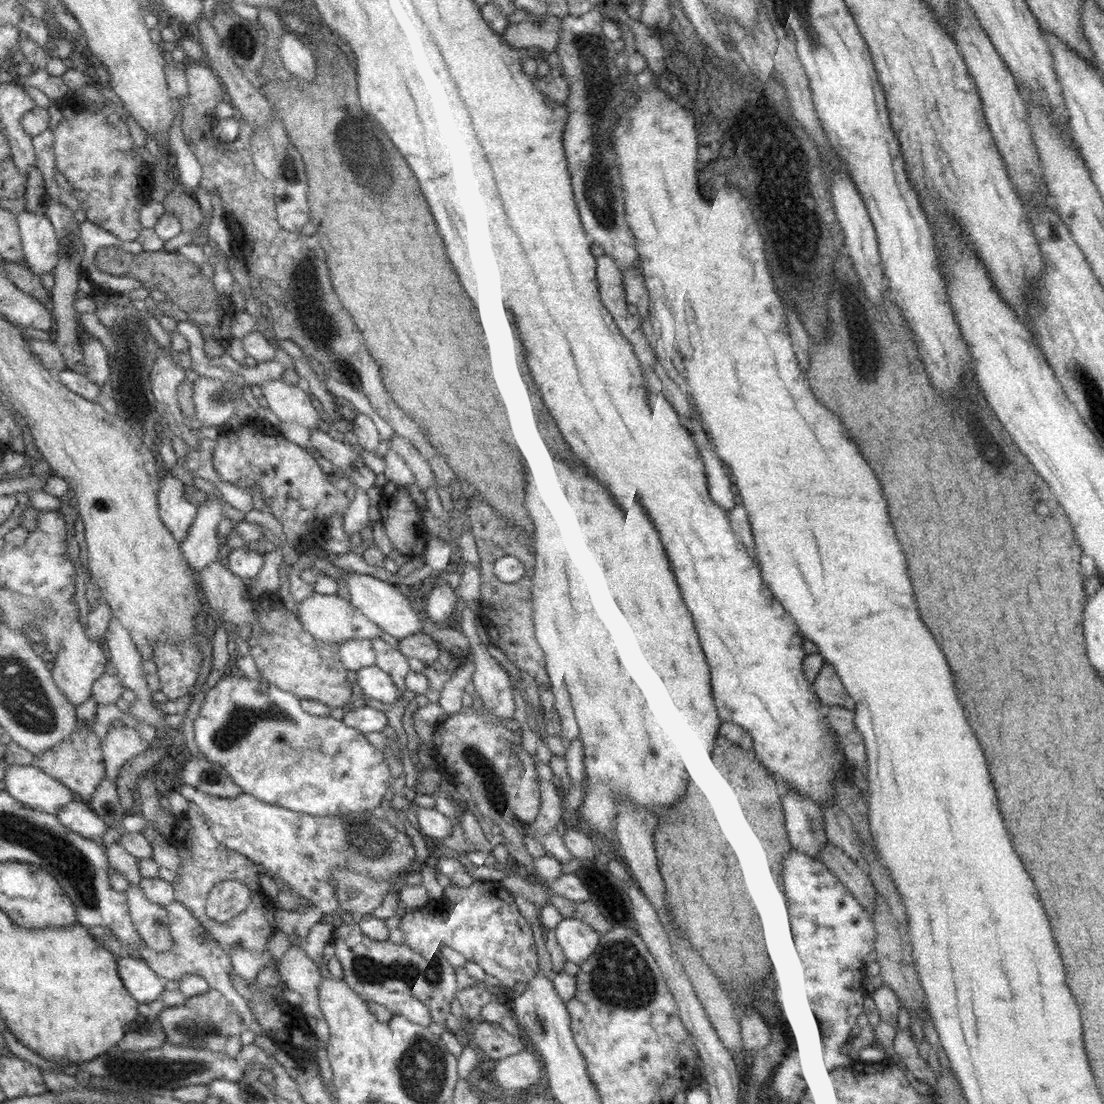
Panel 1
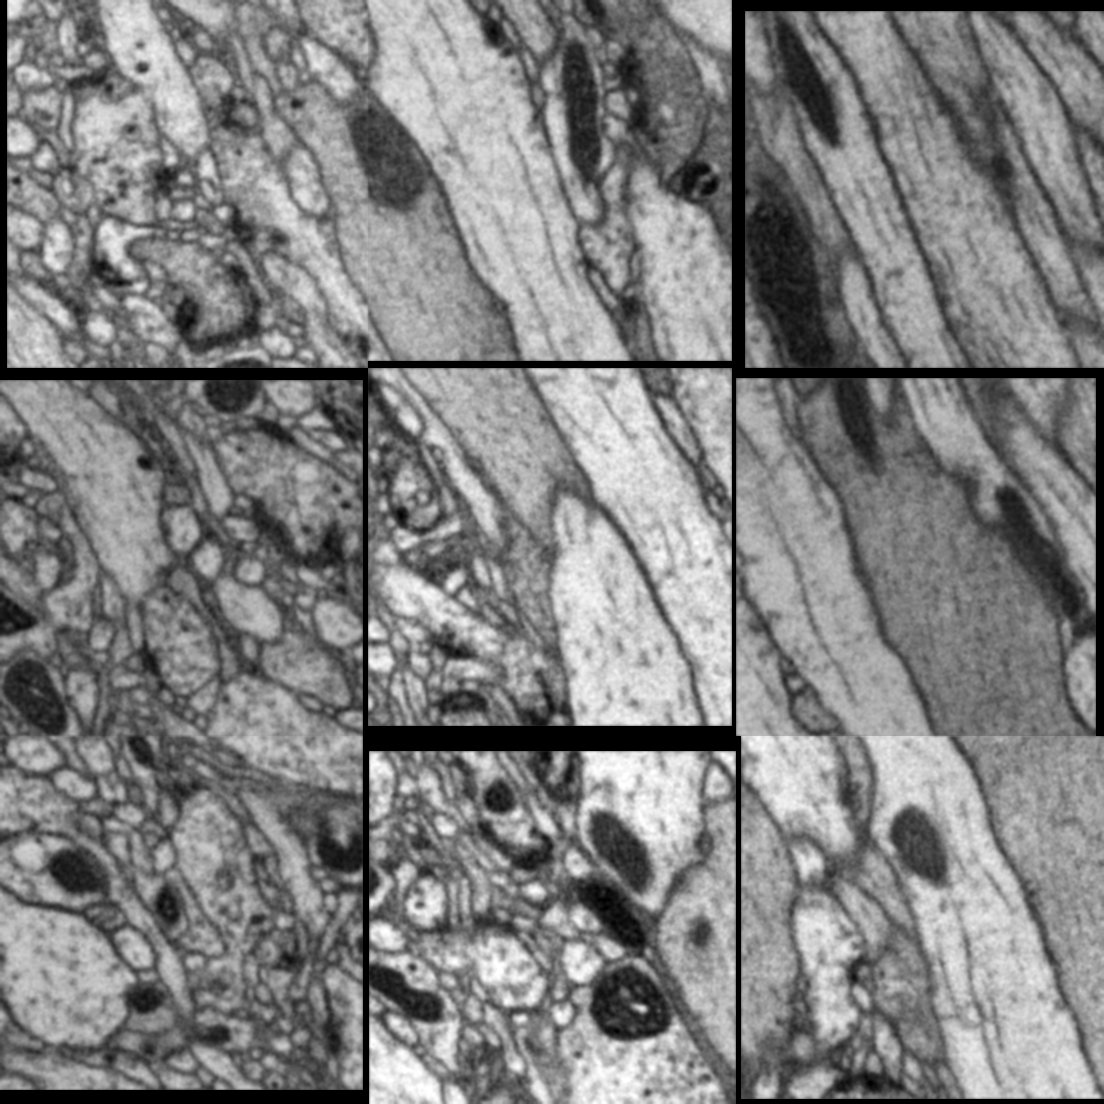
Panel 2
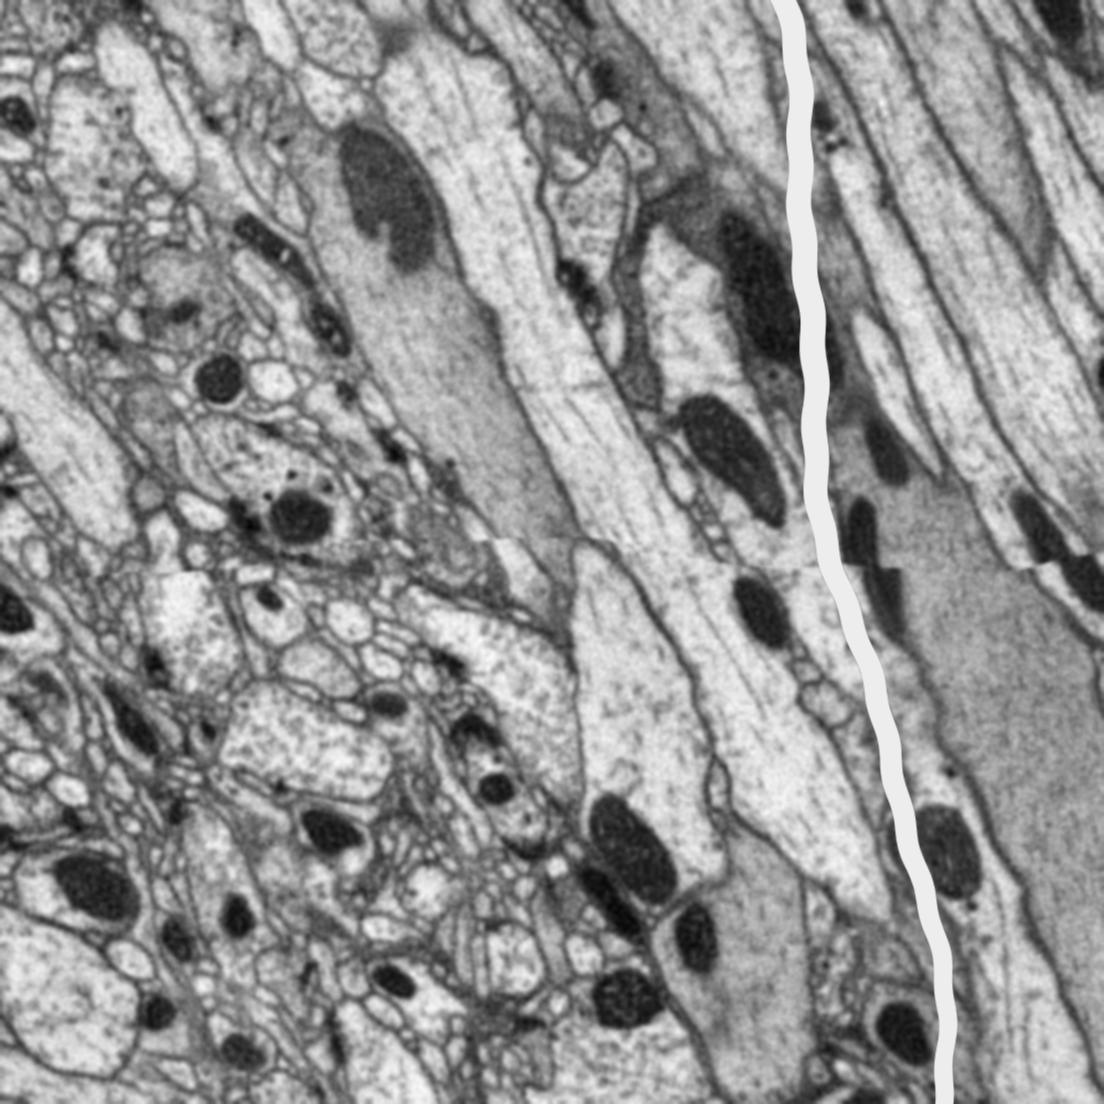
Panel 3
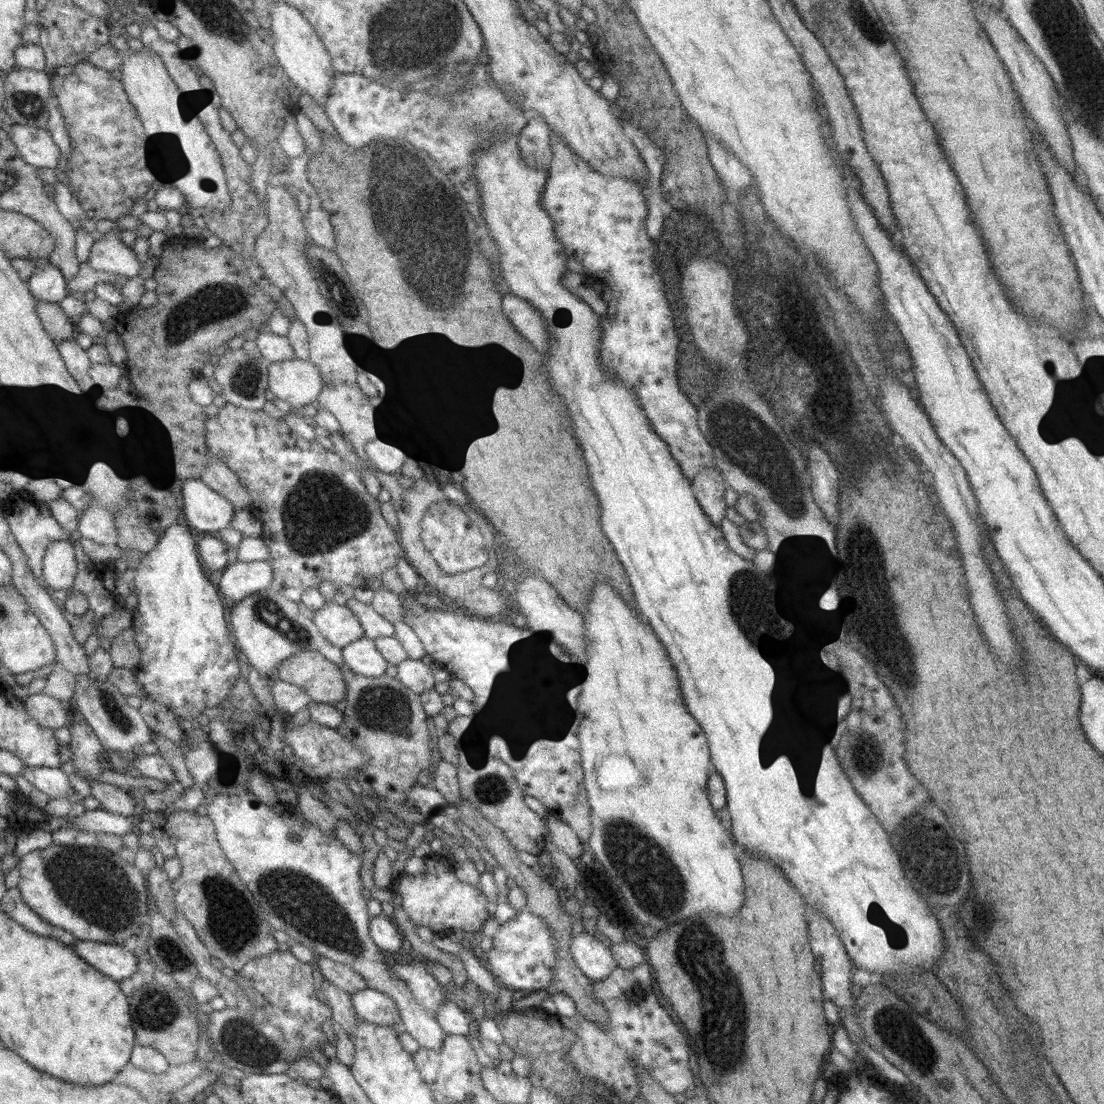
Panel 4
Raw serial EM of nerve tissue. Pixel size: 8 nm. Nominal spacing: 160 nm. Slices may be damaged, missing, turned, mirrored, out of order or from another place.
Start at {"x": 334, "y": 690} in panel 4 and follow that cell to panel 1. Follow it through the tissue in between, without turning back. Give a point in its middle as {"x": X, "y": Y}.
{"x": 286, "y": 656}

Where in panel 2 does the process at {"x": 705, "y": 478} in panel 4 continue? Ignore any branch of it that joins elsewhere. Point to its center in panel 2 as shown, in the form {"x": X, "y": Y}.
{"x": 675, "y": 423}

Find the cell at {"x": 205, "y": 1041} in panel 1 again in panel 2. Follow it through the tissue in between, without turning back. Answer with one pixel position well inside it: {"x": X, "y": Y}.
{"x": 208, "y": 837}

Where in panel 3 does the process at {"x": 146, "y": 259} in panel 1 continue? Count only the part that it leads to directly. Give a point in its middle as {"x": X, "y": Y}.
{"x": 187, "y": 304}

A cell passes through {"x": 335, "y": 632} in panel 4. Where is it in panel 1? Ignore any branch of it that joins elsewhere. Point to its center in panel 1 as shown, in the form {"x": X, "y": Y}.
{"x": 329, "y": 618}

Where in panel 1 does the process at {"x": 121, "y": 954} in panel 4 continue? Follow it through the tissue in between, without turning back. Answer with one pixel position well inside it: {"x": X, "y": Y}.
{"x": 137, "y": 977}

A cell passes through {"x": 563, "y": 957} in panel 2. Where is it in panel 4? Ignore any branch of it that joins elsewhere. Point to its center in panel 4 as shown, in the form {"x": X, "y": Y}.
{"x": 596, "y": 961}

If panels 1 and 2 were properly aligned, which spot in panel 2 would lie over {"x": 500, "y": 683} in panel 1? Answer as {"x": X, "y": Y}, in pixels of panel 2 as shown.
{"x": 508, "y": 659}

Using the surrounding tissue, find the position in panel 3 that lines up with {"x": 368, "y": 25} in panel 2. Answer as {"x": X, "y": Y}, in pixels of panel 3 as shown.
{"x": 357, "y": 34}

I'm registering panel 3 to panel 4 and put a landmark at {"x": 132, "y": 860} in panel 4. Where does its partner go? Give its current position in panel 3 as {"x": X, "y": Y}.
{"x": 138, "y": 861}

